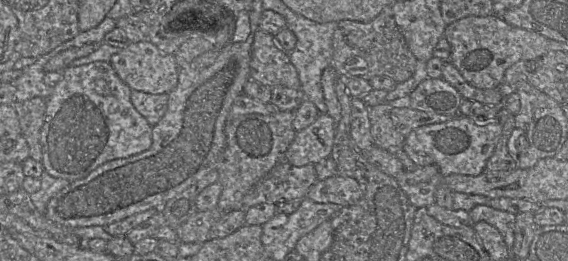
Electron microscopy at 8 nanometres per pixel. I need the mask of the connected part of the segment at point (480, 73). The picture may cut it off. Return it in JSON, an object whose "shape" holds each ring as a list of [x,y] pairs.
{"shape":[[[467,16],[445,27],[443,35],[450,44],[449,60],[468,83],[481,89],[496,88],[505,72],[520,60],[535,60],[548,48],[549,38],[525,28],[510,25],[501,17]]]}

